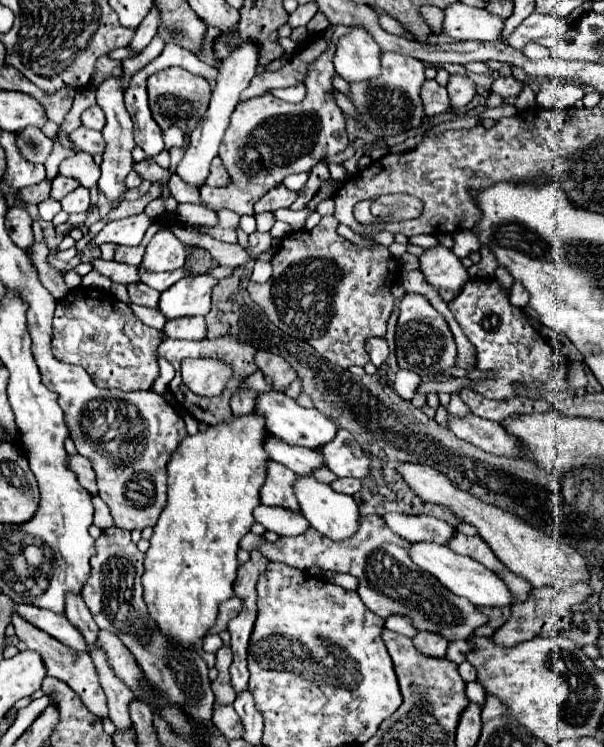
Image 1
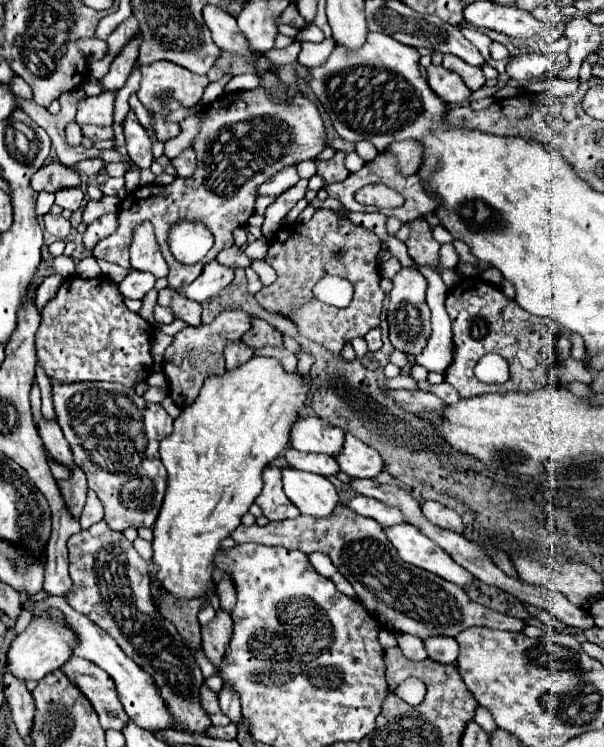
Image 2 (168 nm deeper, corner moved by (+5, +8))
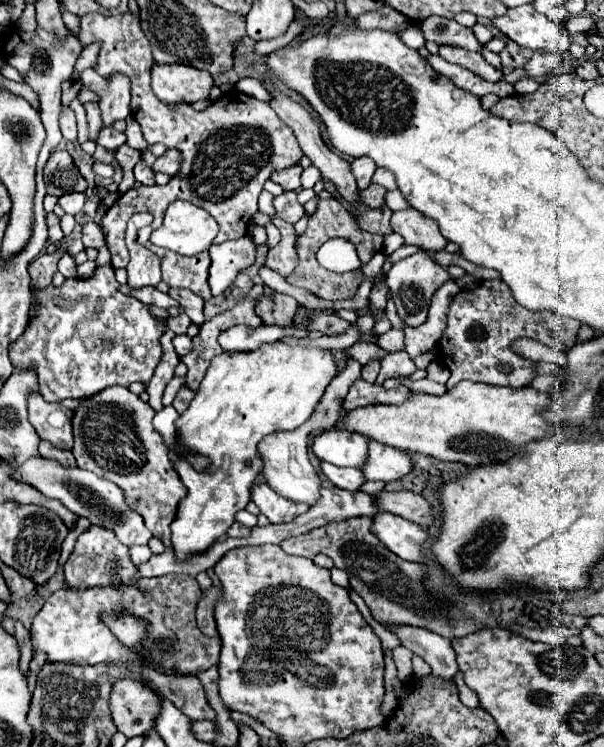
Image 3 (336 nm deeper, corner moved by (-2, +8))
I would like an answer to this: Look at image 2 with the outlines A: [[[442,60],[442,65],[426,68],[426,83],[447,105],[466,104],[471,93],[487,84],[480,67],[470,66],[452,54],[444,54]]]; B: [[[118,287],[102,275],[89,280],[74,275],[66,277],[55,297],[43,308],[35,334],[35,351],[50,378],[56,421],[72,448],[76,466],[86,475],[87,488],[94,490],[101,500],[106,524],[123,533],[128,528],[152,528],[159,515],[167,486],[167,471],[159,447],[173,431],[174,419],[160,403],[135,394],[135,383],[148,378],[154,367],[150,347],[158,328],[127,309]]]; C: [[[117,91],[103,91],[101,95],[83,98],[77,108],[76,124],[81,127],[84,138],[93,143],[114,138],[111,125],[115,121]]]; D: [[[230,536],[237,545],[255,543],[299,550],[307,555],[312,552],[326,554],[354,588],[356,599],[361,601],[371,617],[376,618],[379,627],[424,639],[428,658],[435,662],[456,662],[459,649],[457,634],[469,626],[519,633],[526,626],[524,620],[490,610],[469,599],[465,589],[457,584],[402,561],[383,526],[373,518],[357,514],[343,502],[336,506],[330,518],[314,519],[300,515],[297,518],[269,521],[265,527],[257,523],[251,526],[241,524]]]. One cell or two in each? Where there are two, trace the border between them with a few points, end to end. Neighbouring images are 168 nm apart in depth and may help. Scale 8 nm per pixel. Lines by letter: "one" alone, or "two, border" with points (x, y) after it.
A: two, border (442, 64), (446, 69), (455, 72), (472, 92)
B: two, border (50, 379), (55, 378), (64, 381), (105, 380), (134, 387)
C: two, border (80, 125), (94, 123), (110, 127)
D: two, border (455, 637), (436, 635), (424, 639)

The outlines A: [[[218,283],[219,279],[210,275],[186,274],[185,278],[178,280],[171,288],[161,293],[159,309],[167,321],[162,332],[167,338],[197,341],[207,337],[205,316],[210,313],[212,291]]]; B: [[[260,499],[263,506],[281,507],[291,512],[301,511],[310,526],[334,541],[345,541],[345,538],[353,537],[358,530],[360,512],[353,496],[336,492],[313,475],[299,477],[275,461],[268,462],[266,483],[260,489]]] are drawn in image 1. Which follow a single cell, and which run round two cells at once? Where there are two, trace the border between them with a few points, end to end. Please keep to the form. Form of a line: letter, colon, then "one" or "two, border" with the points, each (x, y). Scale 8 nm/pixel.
A: two, border (204, 316), (181, 316), (166, 320)
B: two, border (298, 476), (292, 483), (292, 489), (300, 510)

